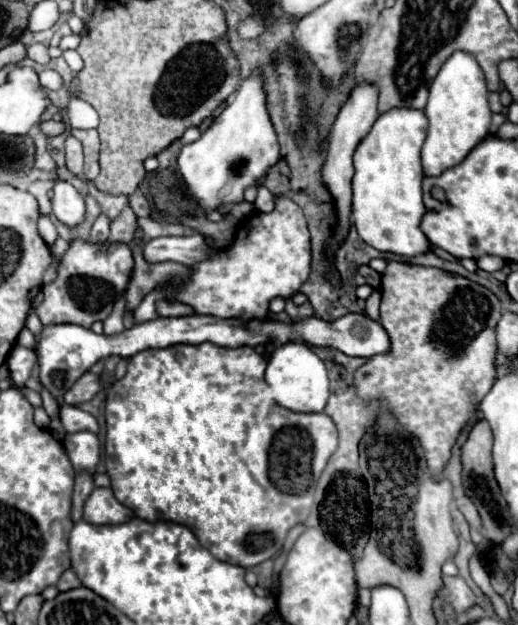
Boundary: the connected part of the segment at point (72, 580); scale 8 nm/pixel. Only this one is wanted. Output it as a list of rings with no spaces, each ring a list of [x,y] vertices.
[[[67,569],[63,575],[61,575],[61,579],[59,579],[59,583],[57,583],[57,589],[59,591],[71,591],[71,589],[75,589],[75,587],[81,587],[83,583],[79,581],[79,577],[75,575],[75,571],[73,569]]]

